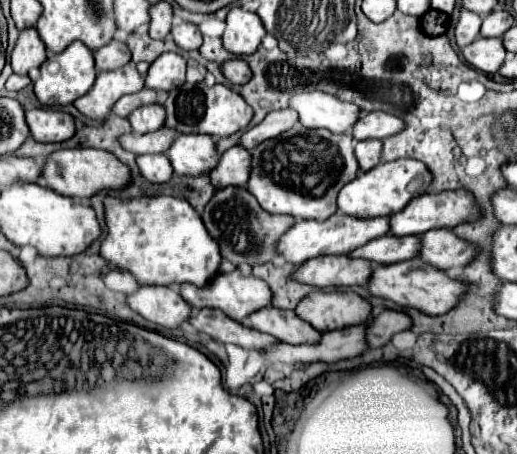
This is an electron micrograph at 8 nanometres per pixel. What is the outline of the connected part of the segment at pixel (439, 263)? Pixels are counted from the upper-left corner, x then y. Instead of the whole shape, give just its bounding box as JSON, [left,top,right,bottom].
[418,229,476,271]

